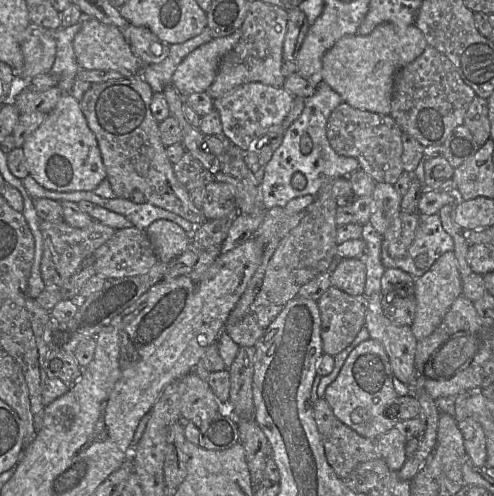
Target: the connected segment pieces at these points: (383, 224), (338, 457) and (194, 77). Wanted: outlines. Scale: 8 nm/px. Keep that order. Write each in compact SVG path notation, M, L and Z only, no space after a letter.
M376 183L371 197L374 201L374 209L369 223L382 237L402 211L402 196L396 192L393 185Z
M323 399L314 403L314 418L320 433L328 463L340 478L348 475L358 464L381 458L377 440L359 435L350 427L341 422Z
M241 29L197 47L178 65L171 85L182 97L206 92L216 77L221 60L236 45L240 36Z

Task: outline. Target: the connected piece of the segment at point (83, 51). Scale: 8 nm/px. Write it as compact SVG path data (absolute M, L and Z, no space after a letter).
M92 17L81 20L81 28L75 35L73 48L80 68L87 70L117 71L125 77L140 75L141 60L133 53L124 33L114 25Z

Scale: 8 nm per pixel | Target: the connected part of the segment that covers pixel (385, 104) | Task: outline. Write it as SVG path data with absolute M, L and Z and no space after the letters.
M382 23L368 35L357 33L340 38L323 56L322 79L353 108L389 115L395 74L427 46L425 36L415 24Z

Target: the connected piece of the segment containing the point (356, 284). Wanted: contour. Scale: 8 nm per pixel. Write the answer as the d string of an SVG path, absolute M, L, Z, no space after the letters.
M364 258L341 260L330 276L331 286L350 296L362 296L366 282Z

